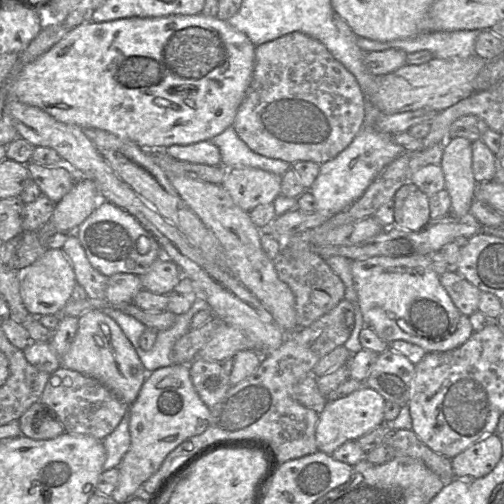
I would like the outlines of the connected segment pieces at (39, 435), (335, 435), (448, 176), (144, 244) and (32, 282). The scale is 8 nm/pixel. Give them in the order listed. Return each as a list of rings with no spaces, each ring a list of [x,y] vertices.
[[[38,401],[24,412],[19,418],[22,436],[33,440],[51,440],[65,432],[58,416],[52,419],[48,408]]]
[[[365,384],[345,397],[327,401],[320,410],[319,420],[316,425],[318,450],[331,455],[345,442],[357,441],[358,438],[377,428],[385,422],[385,401],[381,394]]]
[[[463,137],[447,139],[440,166],[451,198],[449,214],[461,217],[469,212],[478,184],[472,171],[472,142]]]
[[[100,201],[73,233],[84,248],[90,264],[106,277],[115,273],[140,276],[163,255],[157,240],[134,216],[108,201]]]
[[[59,247],[48,248],[33,264],[20,269],[19,280],[23,303],[32,315],[58,315],[77,283],[72,265]]]

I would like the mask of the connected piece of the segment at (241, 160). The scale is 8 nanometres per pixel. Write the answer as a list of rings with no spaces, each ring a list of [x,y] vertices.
[[[232,126],[210,141],[219,148],[221,163],[227,169],[252,167],[282,176],[291,167],[291,164],[285,161],[268,158],[253,152],[238,137]]]

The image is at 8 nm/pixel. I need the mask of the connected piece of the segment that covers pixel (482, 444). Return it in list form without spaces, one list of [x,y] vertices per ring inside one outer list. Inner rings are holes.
[[[493,433],[451,458],[451,464],[456,478],[471,476],[476,479],[489,474],[501,457],[501,438]]]

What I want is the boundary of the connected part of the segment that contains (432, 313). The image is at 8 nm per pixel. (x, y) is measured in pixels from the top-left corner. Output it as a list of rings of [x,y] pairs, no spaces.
[[[430,255],[353,260],[351,273],[365,325],[388,344],[404,340],[420,346],[426,353],[445,352],[464,344],[474,332],[469,317],[455,306],[441,285]]]

